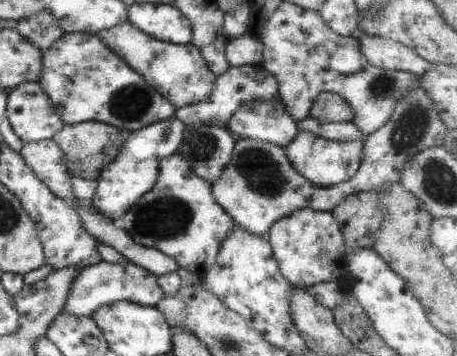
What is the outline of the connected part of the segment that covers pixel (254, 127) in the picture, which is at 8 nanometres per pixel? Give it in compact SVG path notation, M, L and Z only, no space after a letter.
M280 100L252 103L234 114L225 126L243 139L257 139L286 147L300 129Z

